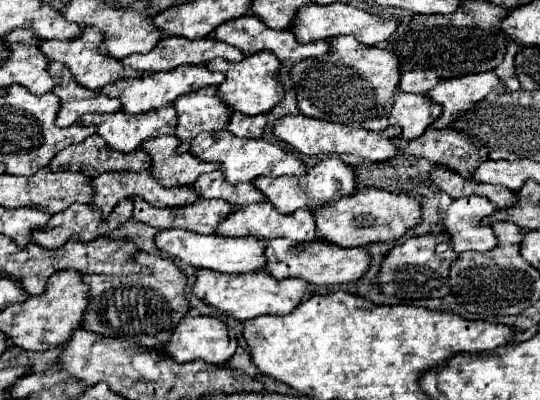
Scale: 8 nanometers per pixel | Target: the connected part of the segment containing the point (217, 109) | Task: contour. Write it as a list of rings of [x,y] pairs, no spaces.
[[[208,86],[192,94],[184,94],[174,102],[178,112],[176,136],[182,140],[178,146],[180,152],[188,152],[190,142],[200,132],[214,132],[228,126],[232,108],[218,98],[218,86]]]

